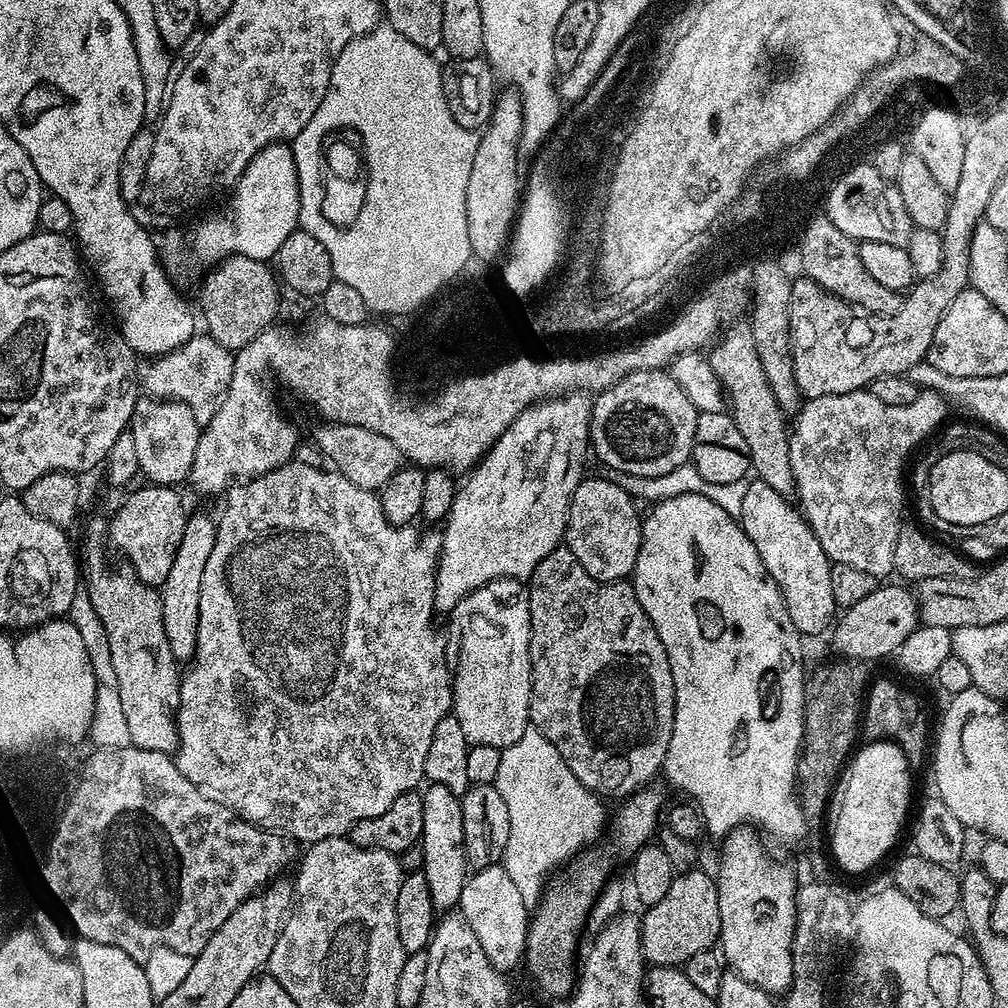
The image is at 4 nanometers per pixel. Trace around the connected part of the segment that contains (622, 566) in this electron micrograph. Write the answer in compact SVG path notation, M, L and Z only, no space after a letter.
M585 478L574 490L568 507L568 527L564 530L564 540L590 578L627 581L631 577L638 562L642 527L642 516L636 513L635 502L634 496L618 486L612 478Z

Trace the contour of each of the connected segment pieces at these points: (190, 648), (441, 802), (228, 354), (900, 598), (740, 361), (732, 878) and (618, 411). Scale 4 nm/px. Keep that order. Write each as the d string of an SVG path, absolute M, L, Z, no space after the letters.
M188 516L182 542L178 542L178 554L174 554L170 574L166 574L166 582L159 589L166 642L170 644L172 657L178 662L187 662L196 653L198 594L202 594L202 574L206 570L206 558L210 558L210 550L214 550L217 529L213 517L211 520L208 516Z
M433 783L423 789L422 795L422 834L418 845L419 851L424 851L422 871L426 886L430 888L433 909L452 910L459 905L462 886L470 875L468 859L464 853L461 797L451 793L446 786Z
M209 334L187 337L179 348L155 357L140 376L143 391L154 399L182 402L192 410L201 426L206 426L217 413L233 377L235 355Z
M888 584L885 588L884 585L878 586L874 594L862 598L862 602L843 609L830 632L832 644L841 652L841 657L863 662L891 657L900 649L902 642L910 638L912 631L921 623L920 611L913 589L900 584Z
M747 323L729 327L726 338L721 345L710 348L710 361L714 374L720 379L727 403L732 403L730 415L738 426L742 438L746 438L746 446L750 450L752 472L770 486L770 490L778 490L778 494L792 498L796 496L794 474L790 470L790 446L788 445L789 425L786 414L778 406L774 398L774 390L766 378L766 370L762 370L760 356L755 350L754 338Z
M741 826L735 828L733 832L728 833L723 837L720 848L720 869L714 872L714 879L716 881L716 889L718 890L718 914L720 915L720 938L718 941L719 951L724 957L724 963L731 971L735 972L737 976L746 978L746 982L750 982L754 986L758 986L761 990L769 994L787 993L792 975L794 974L794 962L792 961L792 944L796 940L796 894L798 891L798 879L784 864L779 864L776 860L771 860L768 857L768 852L764 849L764 844L760 841L761 833L752 826Z
M655 368L631 372L592 400L592 422L588 425L590 448L613 473L668 474L692 459L697 415L694 402L671 371Z

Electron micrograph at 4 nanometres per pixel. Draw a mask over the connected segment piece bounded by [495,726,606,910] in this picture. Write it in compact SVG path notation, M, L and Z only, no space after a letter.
M531 726L518 742L500 749L495 786L510 814L510 838L506 838L502 863L521 892L522 902L532 910L544 895L550 877L557 871L555 868L568 859L569 863L591 845L588 844L591 840L599 838L603 828L605 831L605 801L574 778L574 770L554 750L554 742Z

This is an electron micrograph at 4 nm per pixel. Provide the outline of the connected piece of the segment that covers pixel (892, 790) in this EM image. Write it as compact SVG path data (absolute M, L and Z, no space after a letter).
M873 740L857 747L854 755L845 763L839 780L836 781L831 801L827 805L826 828L832 831L830 856L835 867L844 872L868 872L892 847L900 836L900 827L910 816L908 803L912 800L913 769L908 767L906 754L890 740Z

